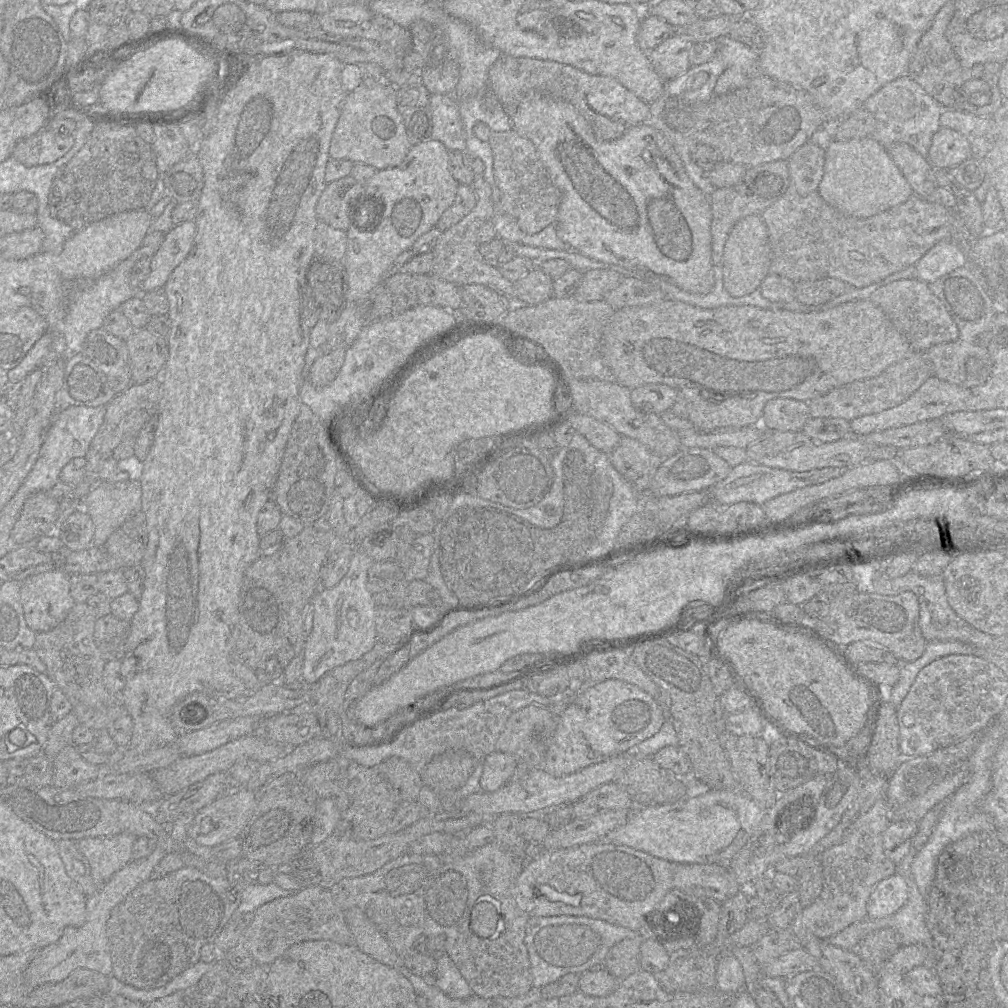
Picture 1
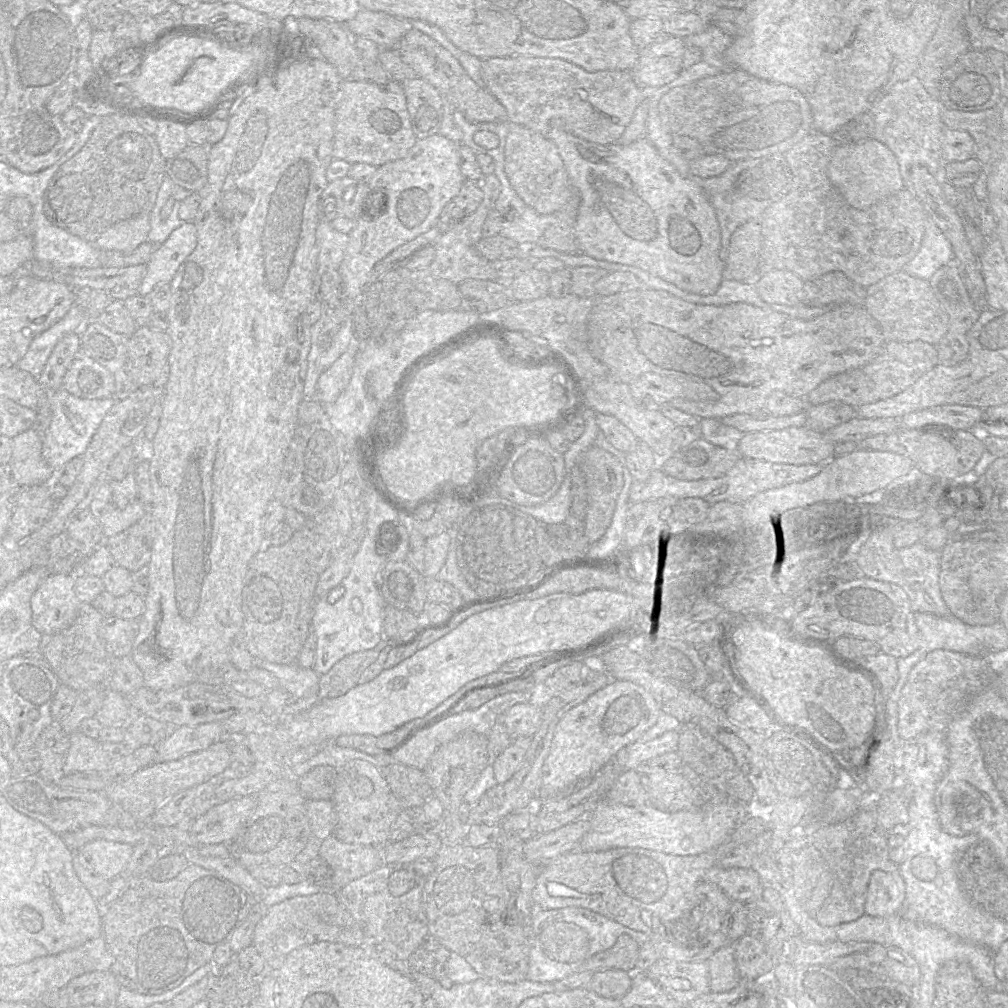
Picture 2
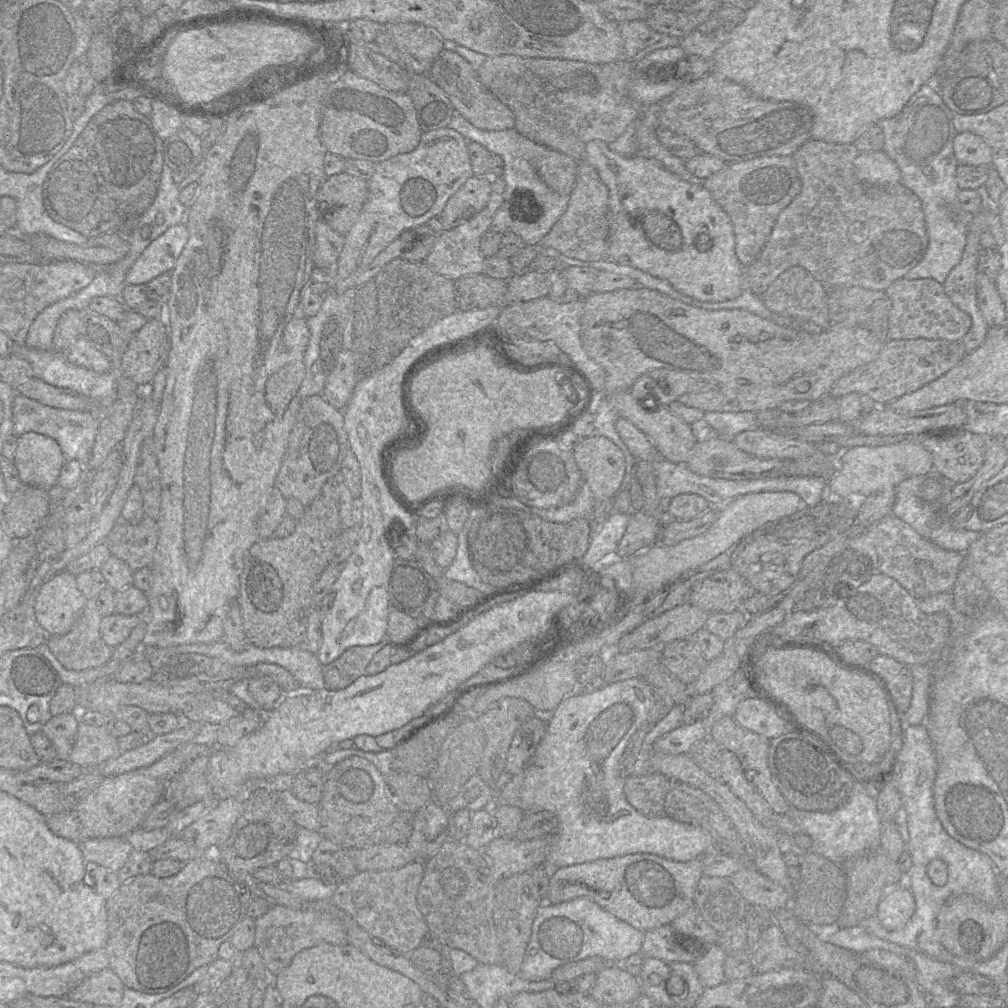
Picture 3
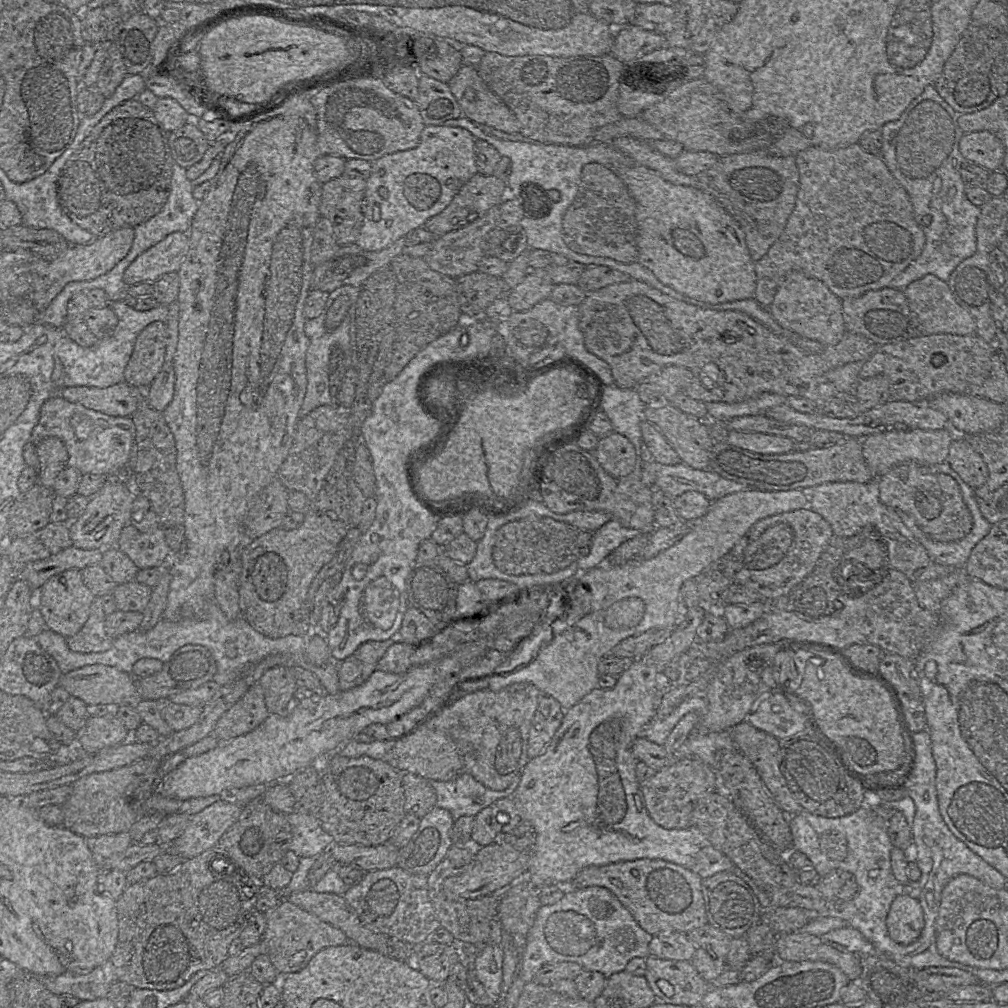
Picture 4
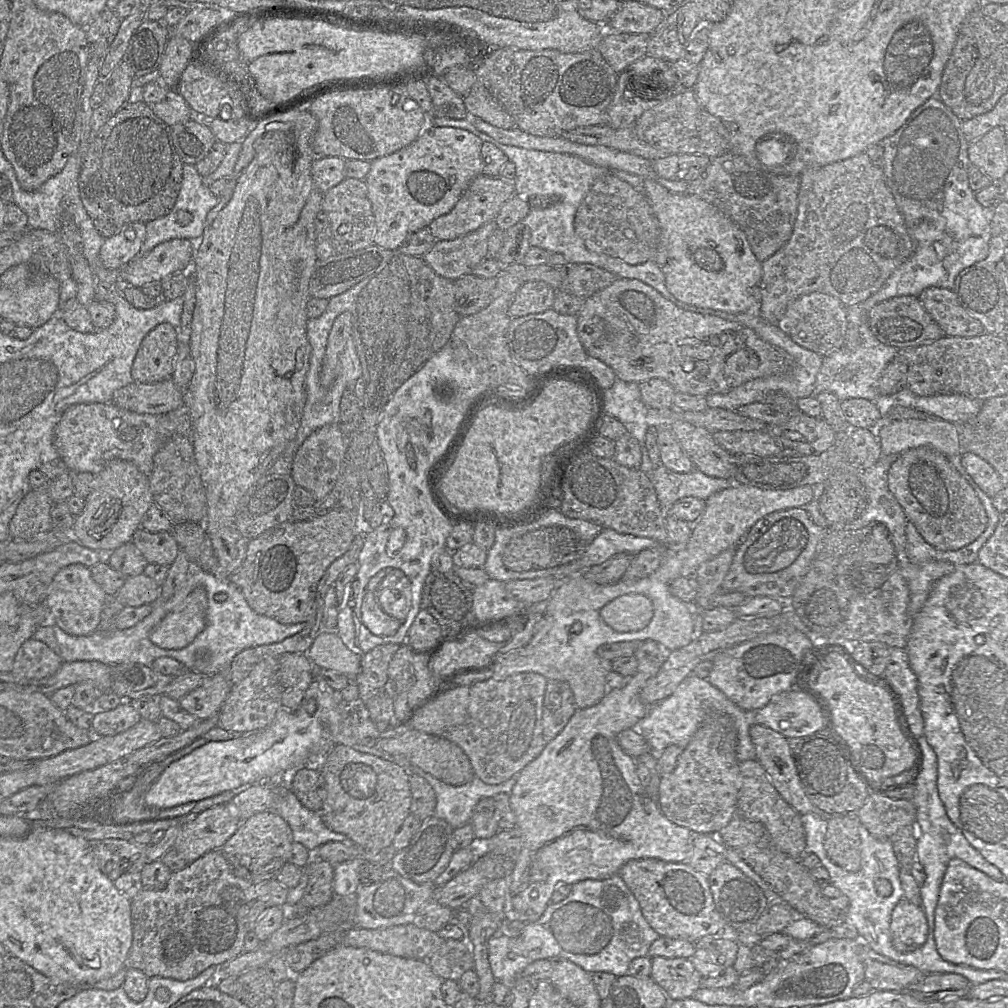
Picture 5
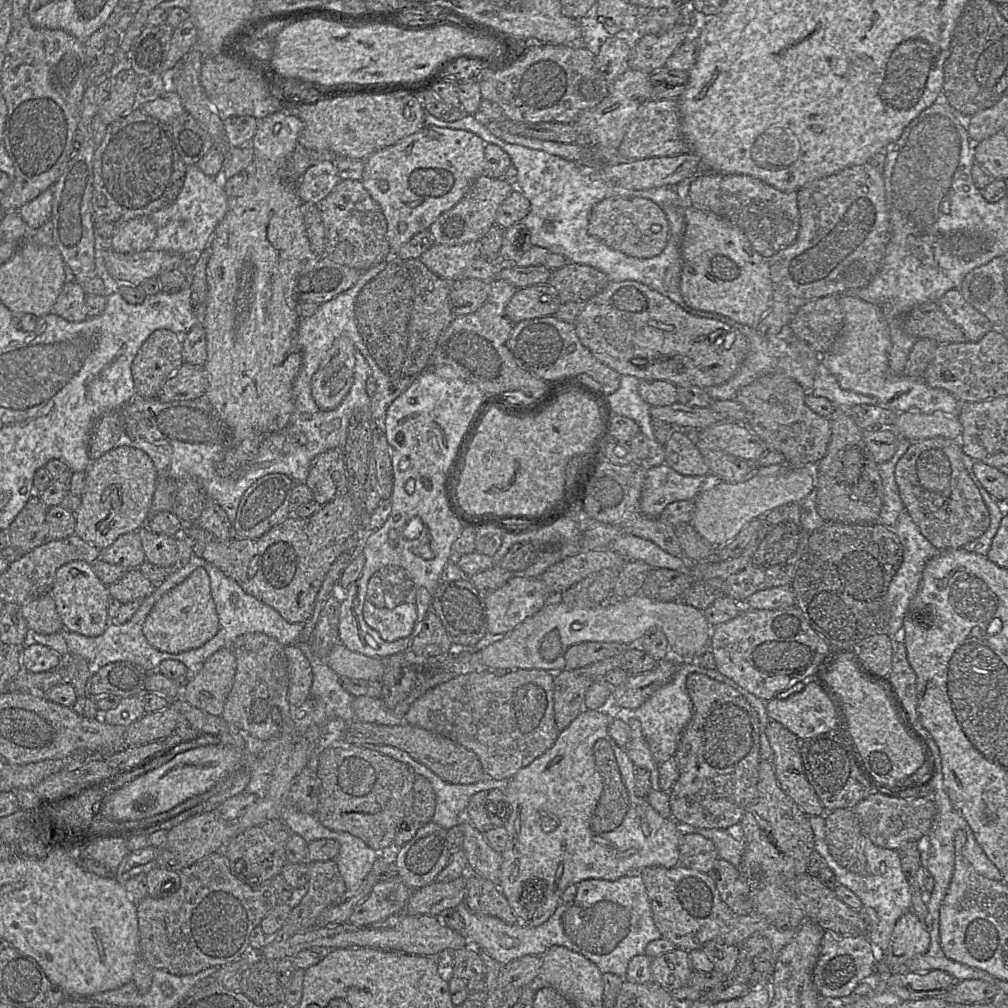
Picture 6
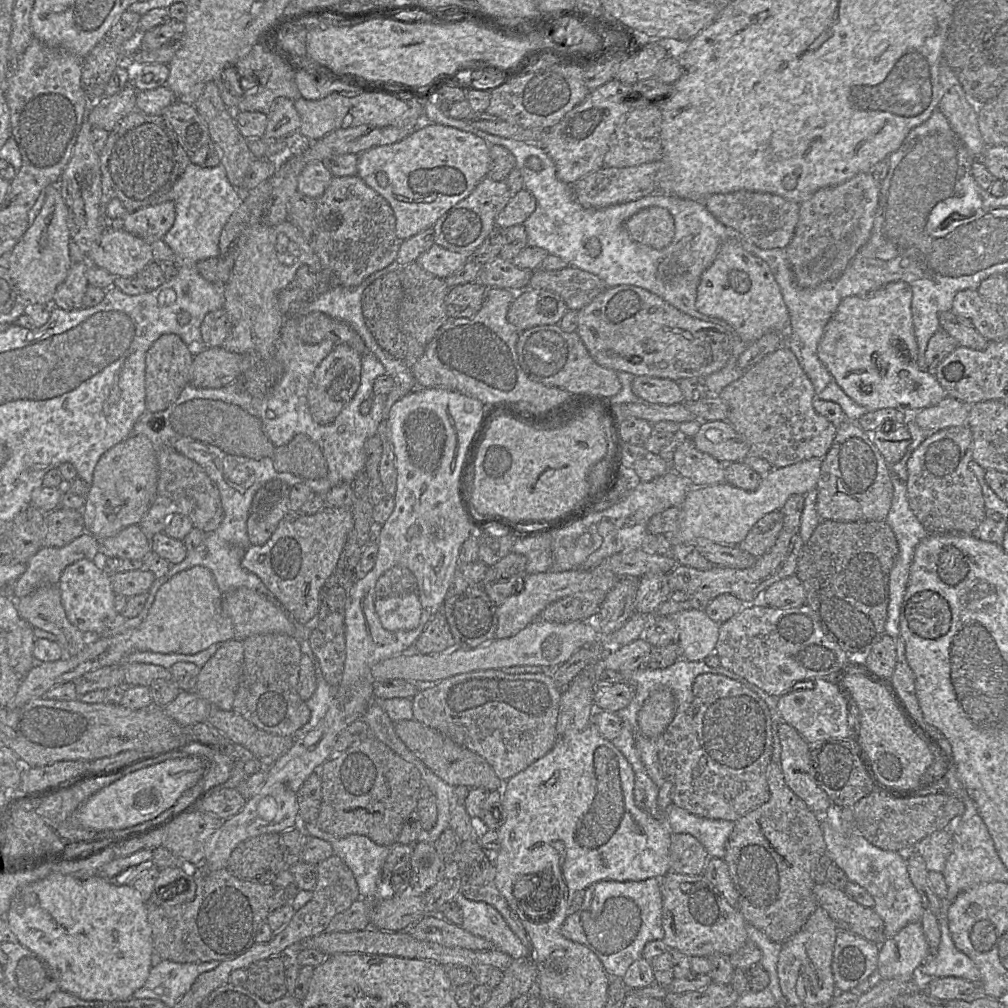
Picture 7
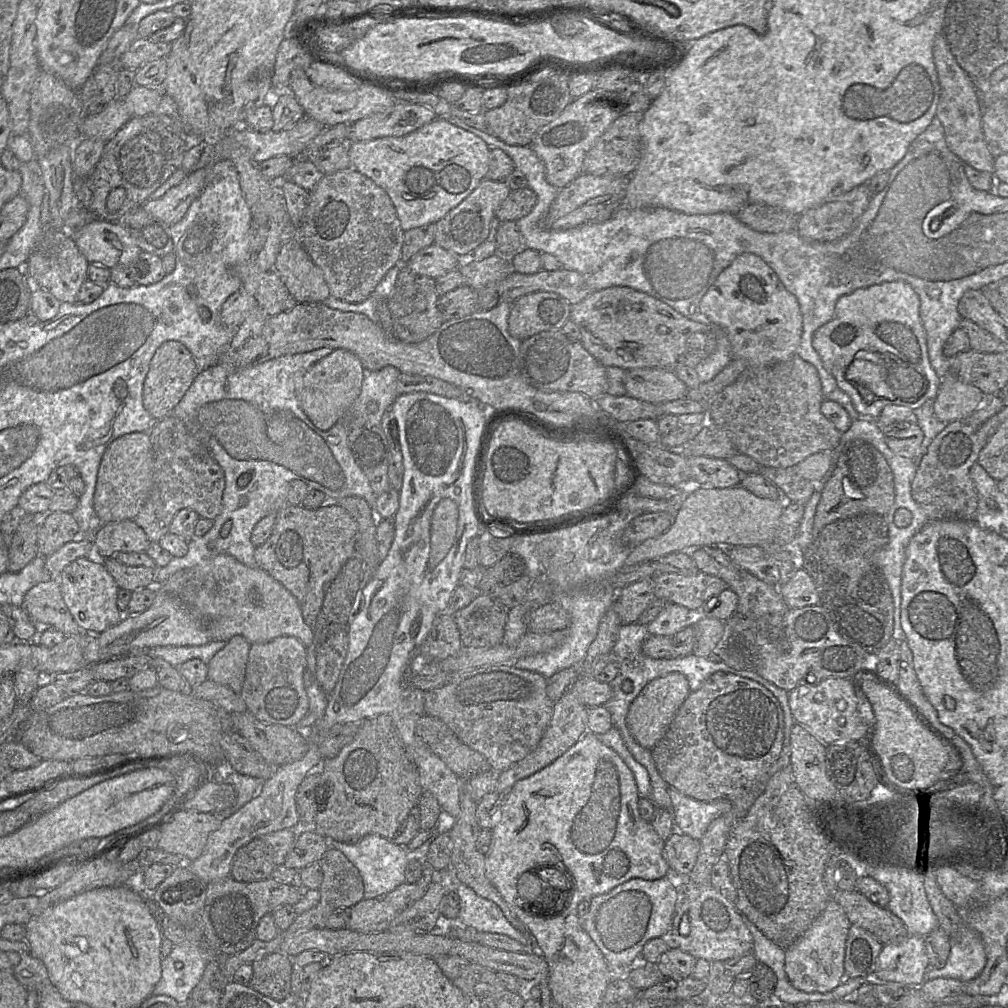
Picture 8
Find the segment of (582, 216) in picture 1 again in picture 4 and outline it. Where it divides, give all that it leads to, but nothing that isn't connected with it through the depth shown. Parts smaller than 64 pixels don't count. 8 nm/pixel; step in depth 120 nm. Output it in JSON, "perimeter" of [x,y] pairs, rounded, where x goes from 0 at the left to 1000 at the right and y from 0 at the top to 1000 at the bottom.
{"perimeter":[[[629,164],[618,171],[610,171],[621,184],[625,193],[631,202],[631,220],[632,220],[632,260],[644,267],[650,275],[659,283],[662,283],[672,290],[689,298],[703,301],[716,302],[732,298],[745,297],[749,295],[750,272],[749,260],[746,258],[740,244],[739,232],[732,220],[703,192],[696,188],[678,184],[670,184],[659,177],[652,171],[635,164]]]}

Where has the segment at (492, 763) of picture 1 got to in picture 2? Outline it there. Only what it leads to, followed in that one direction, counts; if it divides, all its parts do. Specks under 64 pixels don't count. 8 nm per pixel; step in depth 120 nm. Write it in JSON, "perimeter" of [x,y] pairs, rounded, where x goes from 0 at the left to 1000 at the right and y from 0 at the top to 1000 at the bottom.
{"perimeter":[[[515,731],[489,756],[493,778],[504,775],[515,763],[528,736],[528,731]]]}

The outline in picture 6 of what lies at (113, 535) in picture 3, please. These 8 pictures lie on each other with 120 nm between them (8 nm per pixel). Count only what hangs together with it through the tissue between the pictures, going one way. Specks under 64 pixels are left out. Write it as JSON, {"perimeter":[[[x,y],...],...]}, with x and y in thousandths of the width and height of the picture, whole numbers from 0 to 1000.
{"perimeter":[[[145,522],[137,526],[145,557],[170,564],[177,547],[177,534],[164,530],[155,530]]]}

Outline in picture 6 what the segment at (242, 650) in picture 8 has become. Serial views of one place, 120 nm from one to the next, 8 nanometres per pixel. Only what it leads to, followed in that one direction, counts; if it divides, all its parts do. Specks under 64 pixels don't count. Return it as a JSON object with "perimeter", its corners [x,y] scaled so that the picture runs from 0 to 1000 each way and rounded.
{"perimeter":[[[230,643],[216,645],[195,669],[188,670],[184,676],[180,692],[191,701],[219,710],[234,665],[235,656]]]}

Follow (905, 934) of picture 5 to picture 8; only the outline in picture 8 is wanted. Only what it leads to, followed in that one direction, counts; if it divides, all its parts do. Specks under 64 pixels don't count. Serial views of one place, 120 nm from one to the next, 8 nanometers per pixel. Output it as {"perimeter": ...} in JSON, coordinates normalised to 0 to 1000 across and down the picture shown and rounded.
{"perimeter":[[[900,928],[876,938],[867,969],[876,974],[914,978],[920,970],[922,958],[918,929]]]}

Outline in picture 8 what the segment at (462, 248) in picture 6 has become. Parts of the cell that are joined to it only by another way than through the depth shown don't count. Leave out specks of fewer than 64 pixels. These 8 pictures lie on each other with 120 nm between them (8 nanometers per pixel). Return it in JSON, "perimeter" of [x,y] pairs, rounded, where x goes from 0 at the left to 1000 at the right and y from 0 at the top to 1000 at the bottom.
{"perimeter":[[[431,240],[414,250],[403,263],[417,273],[433,277],[454,266],[457,258]]]}

